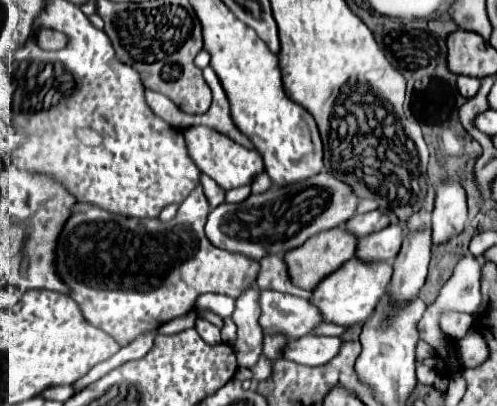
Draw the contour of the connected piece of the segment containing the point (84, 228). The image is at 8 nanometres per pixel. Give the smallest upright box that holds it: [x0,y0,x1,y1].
[56,184,260,346]

